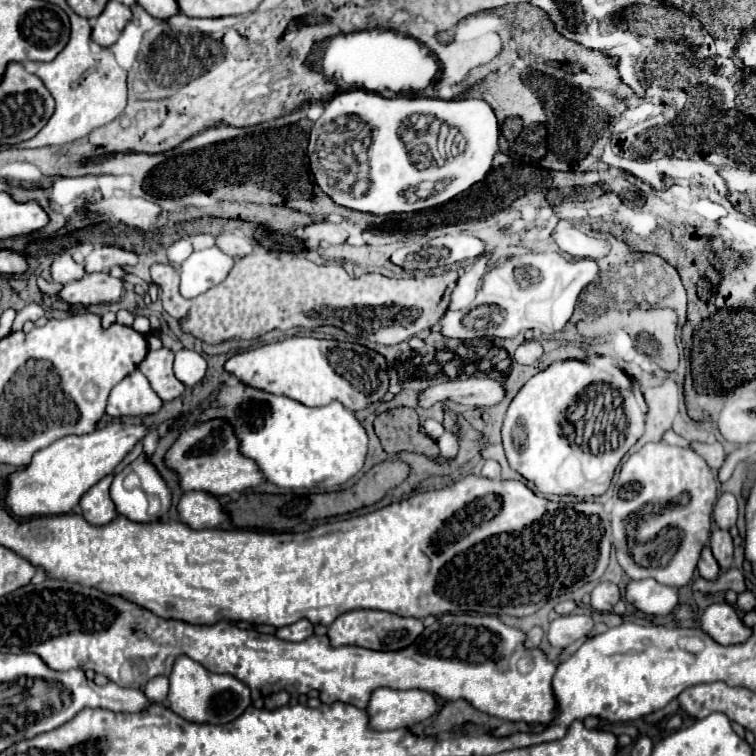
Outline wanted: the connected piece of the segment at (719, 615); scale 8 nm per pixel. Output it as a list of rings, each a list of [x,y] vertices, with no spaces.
[[[711,603],[703,611],[703,631],[721,645],[745,643],[751,637],[751,627],[743,623],[737,609],[729,603]]]

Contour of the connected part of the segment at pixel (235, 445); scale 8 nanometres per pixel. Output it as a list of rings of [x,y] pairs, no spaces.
[[[207,419],[193,421],[175,441],[175,445],[165,455],[167,465],[175,469],[181,477],[183,491],[209,491],[213,495],[229,495],[233,491],[243,491],[257,487],[265,481],[259,465],[241,453],[241,441],[227,419]]]

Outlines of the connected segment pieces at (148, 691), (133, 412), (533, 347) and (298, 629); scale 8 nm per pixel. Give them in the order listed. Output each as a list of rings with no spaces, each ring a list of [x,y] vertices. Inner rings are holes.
[[[153,677],[145,685],[145,695],[149,697],[149,701],[163,703],[167,699],[167,693],[169,693],[169,679],[167,677]]]
[[[133,371],[117,383],[109,395],[107,415],[111,417],[147,417],[157,413],[163,401],[151,389],[147,377],[141,371]]]
[[[529,341],[529,343],[523,343],[515,351],[515,361],[521,363],[521,365],[533,365],[541,355],[543,355],[541,343],[539,341]]]
[[[299,619],[297,623],[291,623],[291,625],[277,629],[275,635],[279,639],[285,639],[285,641],[303,641],[309,635],[313,635],[313,623],[307,619]]]

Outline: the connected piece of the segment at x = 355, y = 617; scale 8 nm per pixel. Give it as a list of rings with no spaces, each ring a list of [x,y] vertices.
[[[355,609],[339,615],[331,625],[327,637],[335,647],[341,645],[359,645],[377,651],[393,651],[411,643],[423,631],[423,623],[413,617],[399,617],[387,611],[373,611],[373,609]]]

